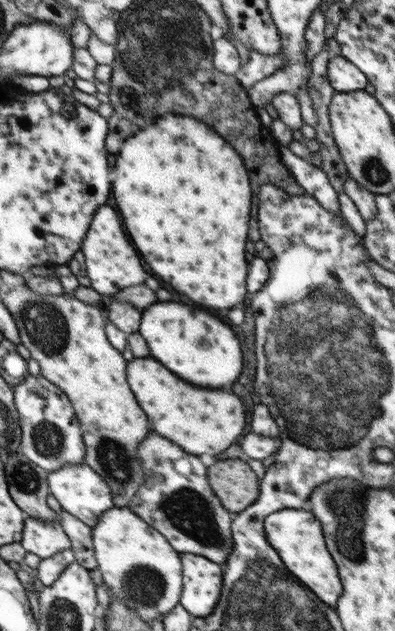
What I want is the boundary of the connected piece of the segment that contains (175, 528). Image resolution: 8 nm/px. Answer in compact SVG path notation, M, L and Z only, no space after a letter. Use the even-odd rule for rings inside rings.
M150 433L139 443L137 456L140 458L146 479L127 505L132 513L141 517L148 525L159 531L179 554L192 553L206 557L220 566L225 566L233 548L231 521L233 515L214 493L207 480L207 467L194 455L188 455L172 441ZM178 461L190 463L190 473L178 473Z

